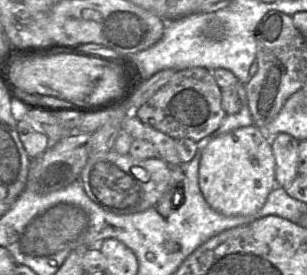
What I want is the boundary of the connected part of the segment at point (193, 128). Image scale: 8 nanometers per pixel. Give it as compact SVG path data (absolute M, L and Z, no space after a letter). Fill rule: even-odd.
M203 67L178 70L167 84L139 107L136 117L174 140L191 139L197 143L216 131L225 118L221 95L213 71Z

